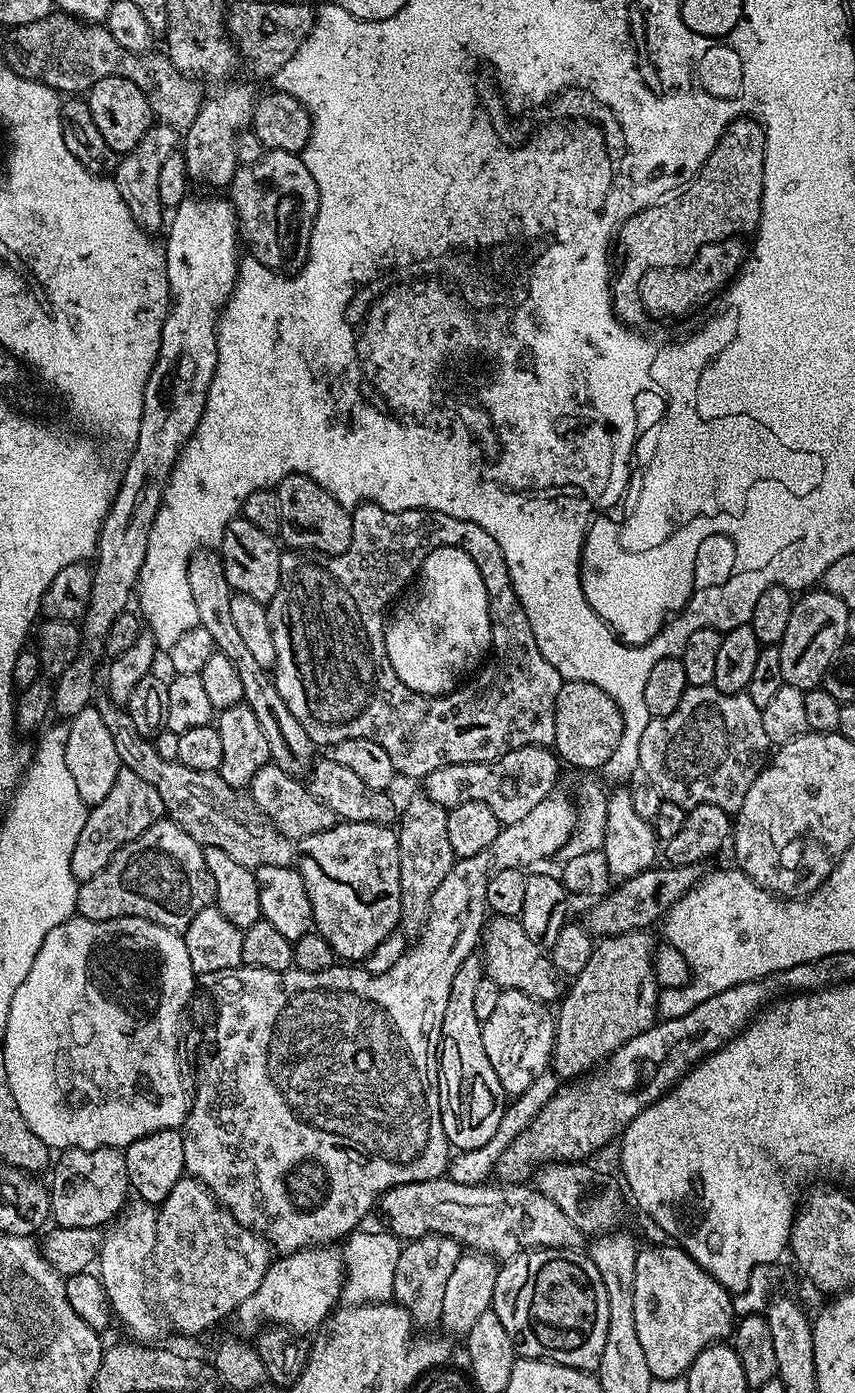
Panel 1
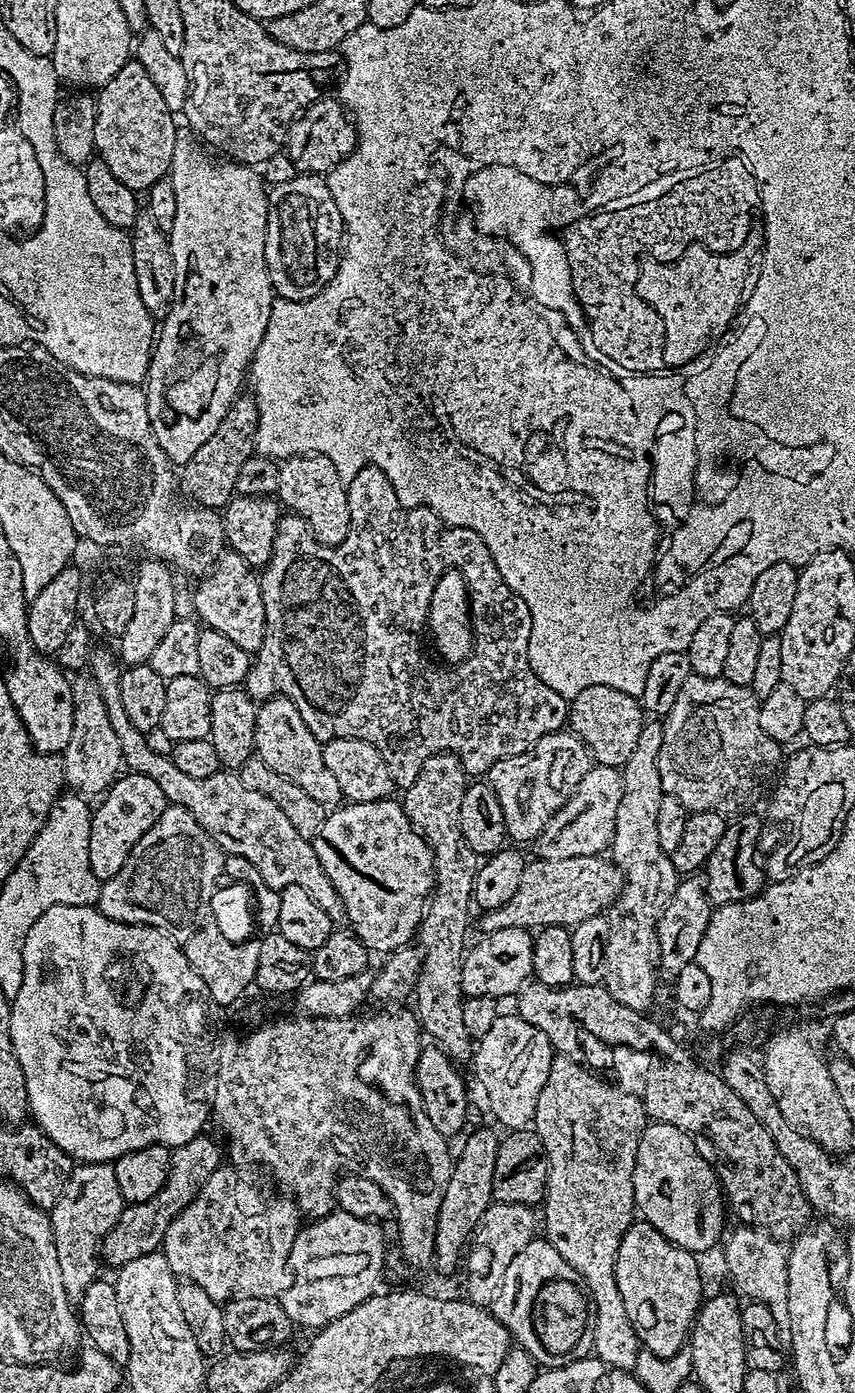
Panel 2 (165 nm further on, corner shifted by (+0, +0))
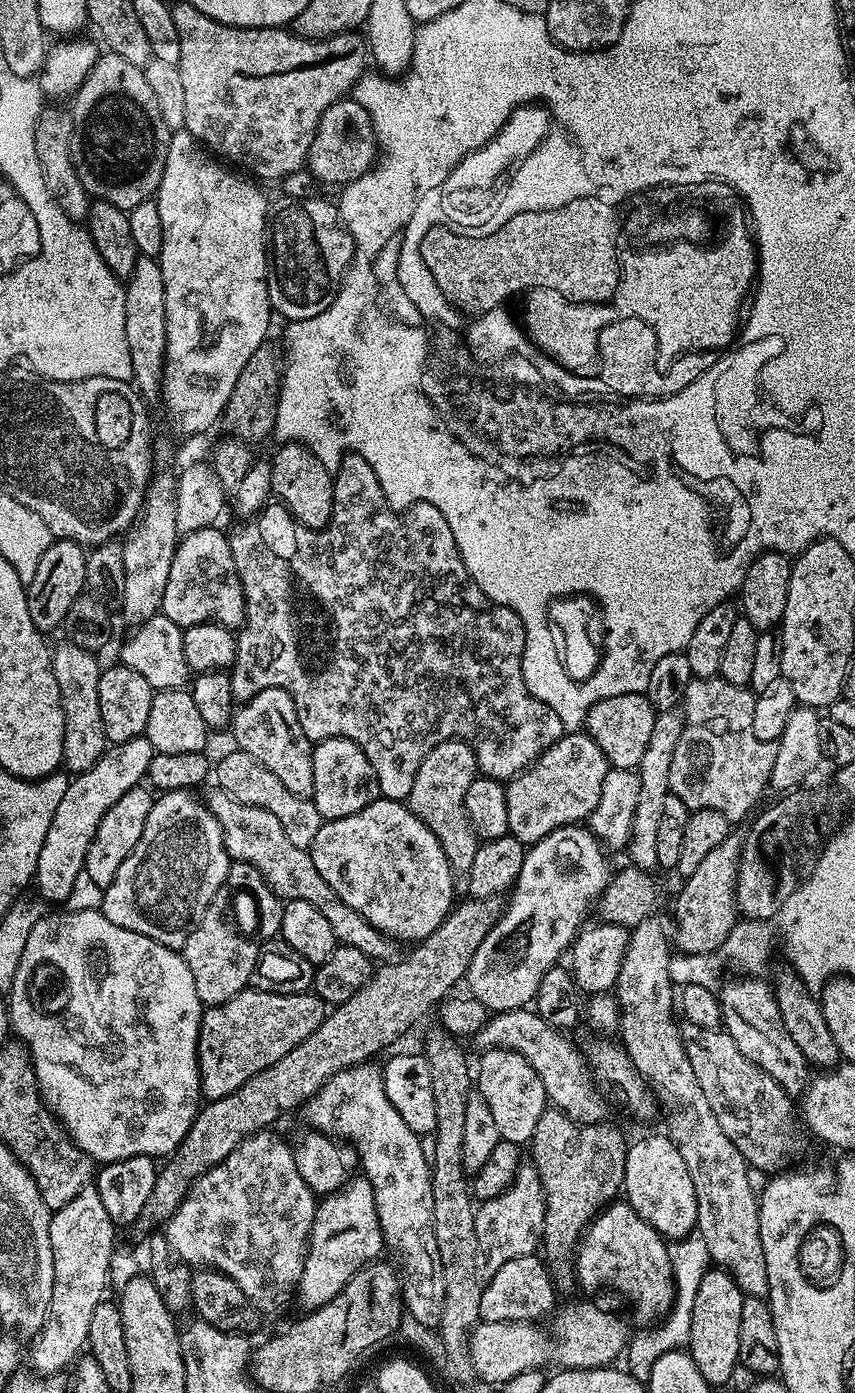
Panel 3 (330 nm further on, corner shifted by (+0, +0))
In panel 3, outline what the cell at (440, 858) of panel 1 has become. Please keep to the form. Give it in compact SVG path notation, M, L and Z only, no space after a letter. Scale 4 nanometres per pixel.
M464 738L443 741L426 754L406 801L413 815L423 821L440 840L452 867L455 883L460 886L468 883L468 875L474 866L474 854L478 847L478 837L472 823L468 821L465 802L466 790L470 790L470 782L477 775L475 747Z

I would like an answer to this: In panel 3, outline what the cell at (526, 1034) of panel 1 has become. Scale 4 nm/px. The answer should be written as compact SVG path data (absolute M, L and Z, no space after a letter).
M493 1046L483 1053L478 1068L478 1092L490 1106L494 1114L494 1122L498 1122L498 1130L505 1141L531 1141L534 1130L538 1126L538 1118L542 1118L544 1109L549 1107L550 1101L544 1089L545 1077L534 1080L534 1074L520 1074L524 1072L522 1058L513 1048L499 1048Z

